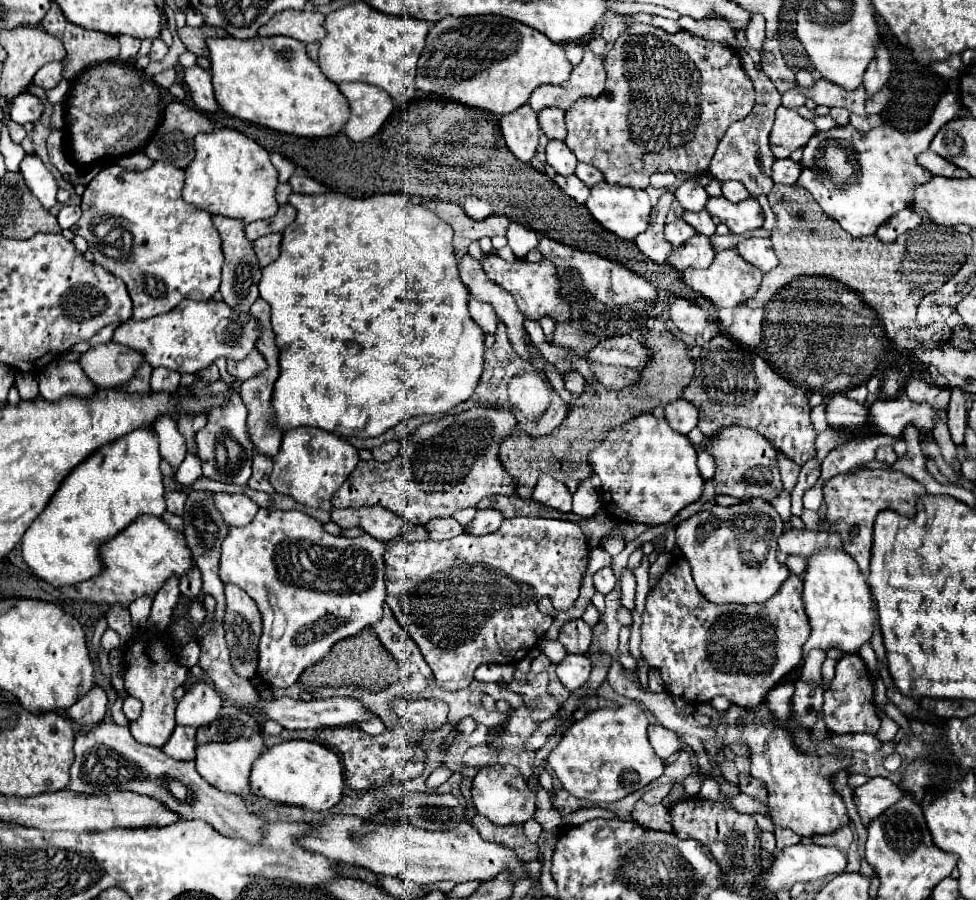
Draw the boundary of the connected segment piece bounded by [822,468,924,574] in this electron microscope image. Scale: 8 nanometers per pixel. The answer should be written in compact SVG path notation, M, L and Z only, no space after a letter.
M860 468L854 472L832 476L830 480L824 482L822 492L824 492L824 504L826 504L824 520L830 524L828 530L834 530L840 534L844 552L856 560L862 574L868 574L870 570L868 562L872 552L872 526L874 526L876 514L884 508L890 508L900 514L914 516L916 496L924 494L924 488L914 478L888 468Z

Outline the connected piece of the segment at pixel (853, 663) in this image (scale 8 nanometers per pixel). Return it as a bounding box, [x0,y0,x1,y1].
[824,654,880,734]

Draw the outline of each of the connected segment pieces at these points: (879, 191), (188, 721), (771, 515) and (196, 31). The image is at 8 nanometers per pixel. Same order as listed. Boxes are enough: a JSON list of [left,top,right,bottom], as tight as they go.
[[796,92,960,238],[176,682,222,728],[676,498,790,604],[178,26,228,58]]

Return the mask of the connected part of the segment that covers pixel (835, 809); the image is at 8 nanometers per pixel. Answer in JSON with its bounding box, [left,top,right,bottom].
[744,700,850,838]

